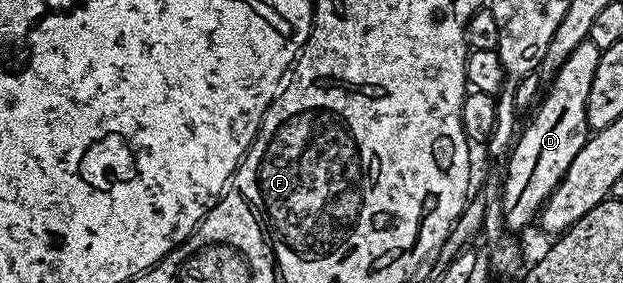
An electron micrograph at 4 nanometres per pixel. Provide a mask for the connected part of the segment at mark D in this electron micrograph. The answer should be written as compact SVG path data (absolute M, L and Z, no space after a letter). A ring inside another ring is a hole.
M593 42L578 44L578 48L566 56L558 72L551 75L552 87L549 88L548 95L546 90L539 99L532 123L525 130L523 127L519 131L506 159L508 175L502 181L500 196L504 225L509 231L520 232L523 226L528 226L531 222L533 225L537 221L544 201L564 178L566 168L570 168L570 160L578 156L588 141L590 131L586 120L586 96L590 96L590 83L594 81L594 72L598 72L601 53Z

